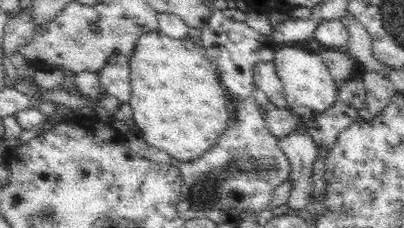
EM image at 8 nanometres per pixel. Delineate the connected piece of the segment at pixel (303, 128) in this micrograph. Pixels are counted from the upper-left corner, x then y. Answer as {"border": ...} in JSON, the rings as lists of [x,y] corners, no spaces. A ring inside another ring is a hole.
{"border":[[[287,108],[287,110],[289,110],[289,112],[291,112],[291,114],[293,114],[293,116],[295,116],[295,118],[297,118],[297,127],[295,127],[295,131],[291,131],[291,133],[287,133],[287,135],[285,135],[285,137],[279,137],[278,138],[278,144],[279,147],[281,148],[281,151],[283,151],[283,153],[285,153],[285,155],[287,156],[287,159],[289,160],[289,163],[291,164],[291,177],[290,180],[293,181],[293,190],[290,193],[290,196],[288,198],[288,205],[290,205],[293,209],[303,209],[305,207],[305,205],[307,205],[307,203],[309,203],[309,201],[312,200],[312,189],[313,189],[313,183],[311,183],[311,175],[313,175],[313,169],[312,169],[312,165],[313,162],[315,161],[315,157],[317,157],[317,144],[315,143],[315,140],[313,139],[313,136],[310,134],[309,132],[309,126],[307,126],[307,121],[310,119],[309,117],[304,117],[303,115],[294,115],[294,113],[292,113],[292,111],[290,111],[290,108]]]}

